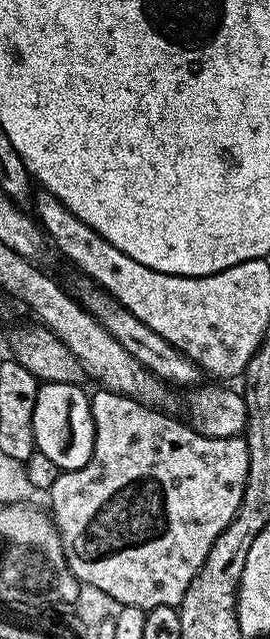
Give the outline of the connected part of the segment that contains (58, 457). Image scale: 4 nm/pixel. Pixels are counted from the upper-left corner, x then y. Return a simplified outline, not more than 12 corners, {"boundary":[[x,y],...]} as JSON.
{"boundary":[[45,383],[33,411],[37,452],[59,470],[92,459],[94,420],[79,384]]}

